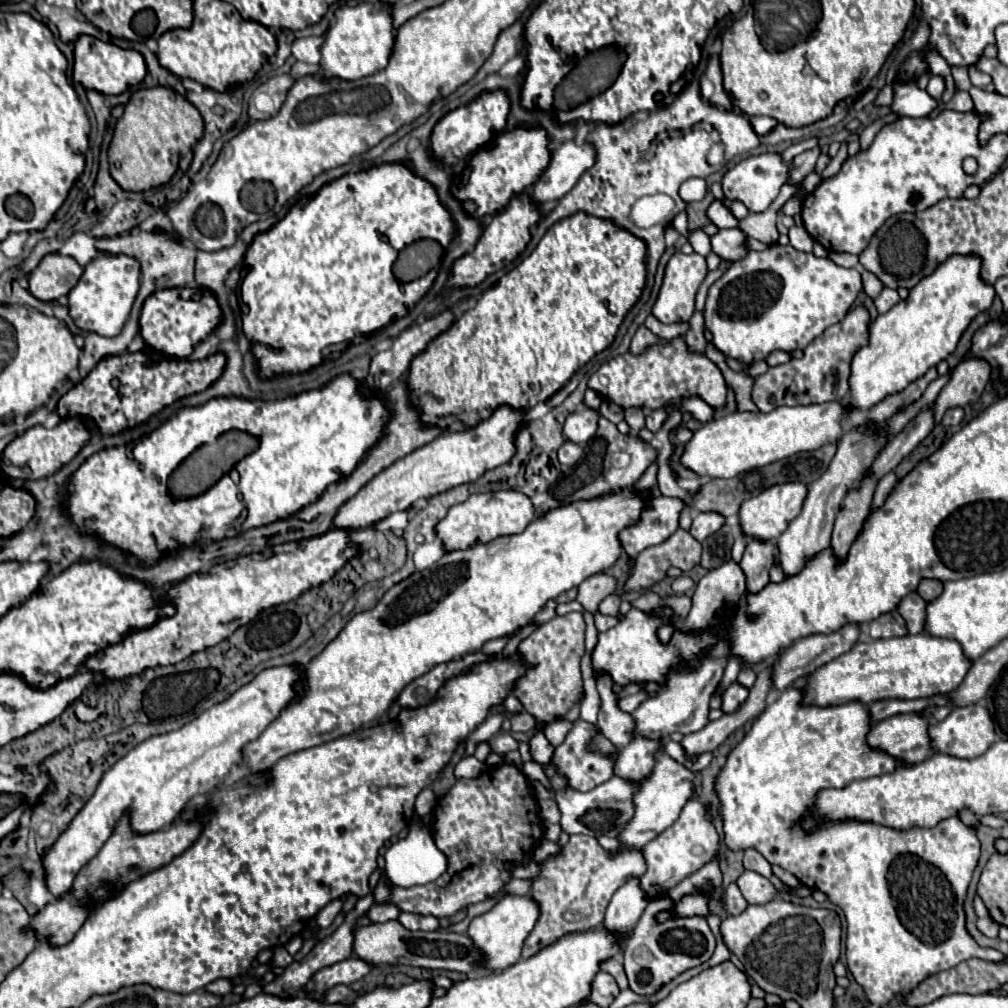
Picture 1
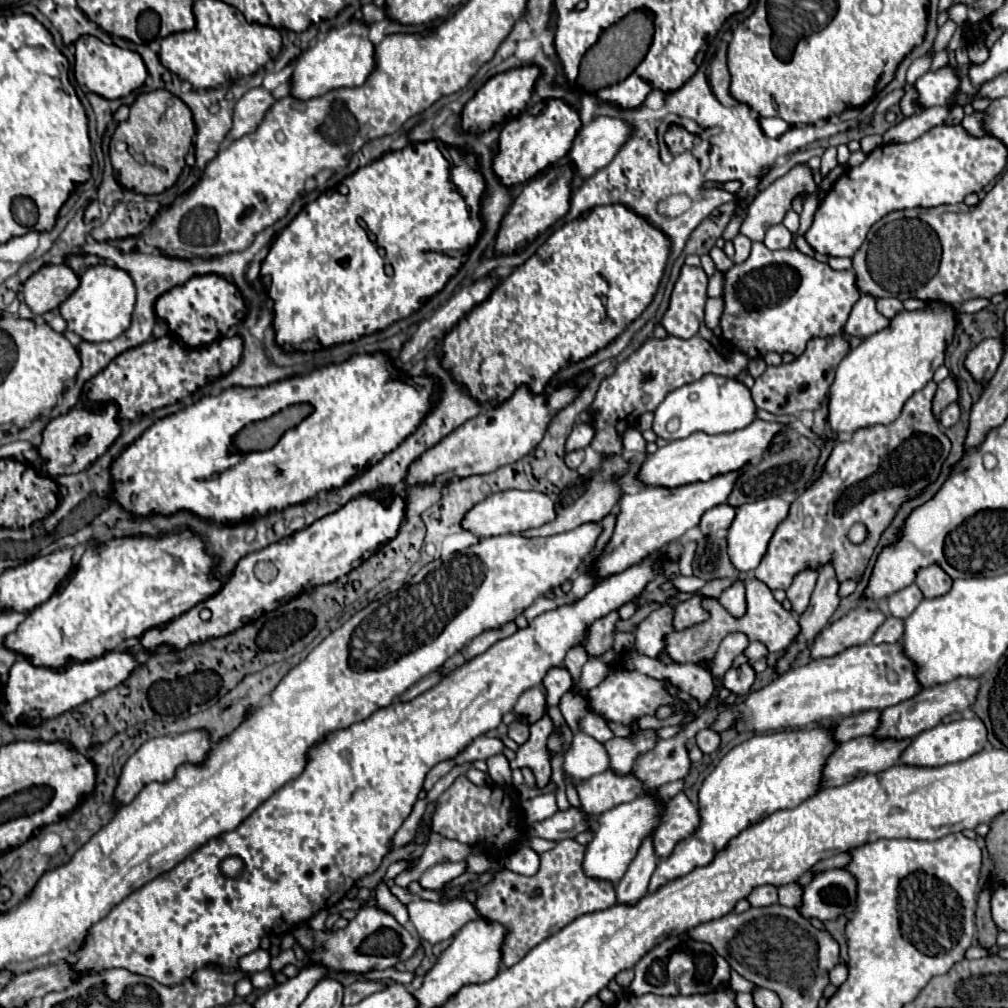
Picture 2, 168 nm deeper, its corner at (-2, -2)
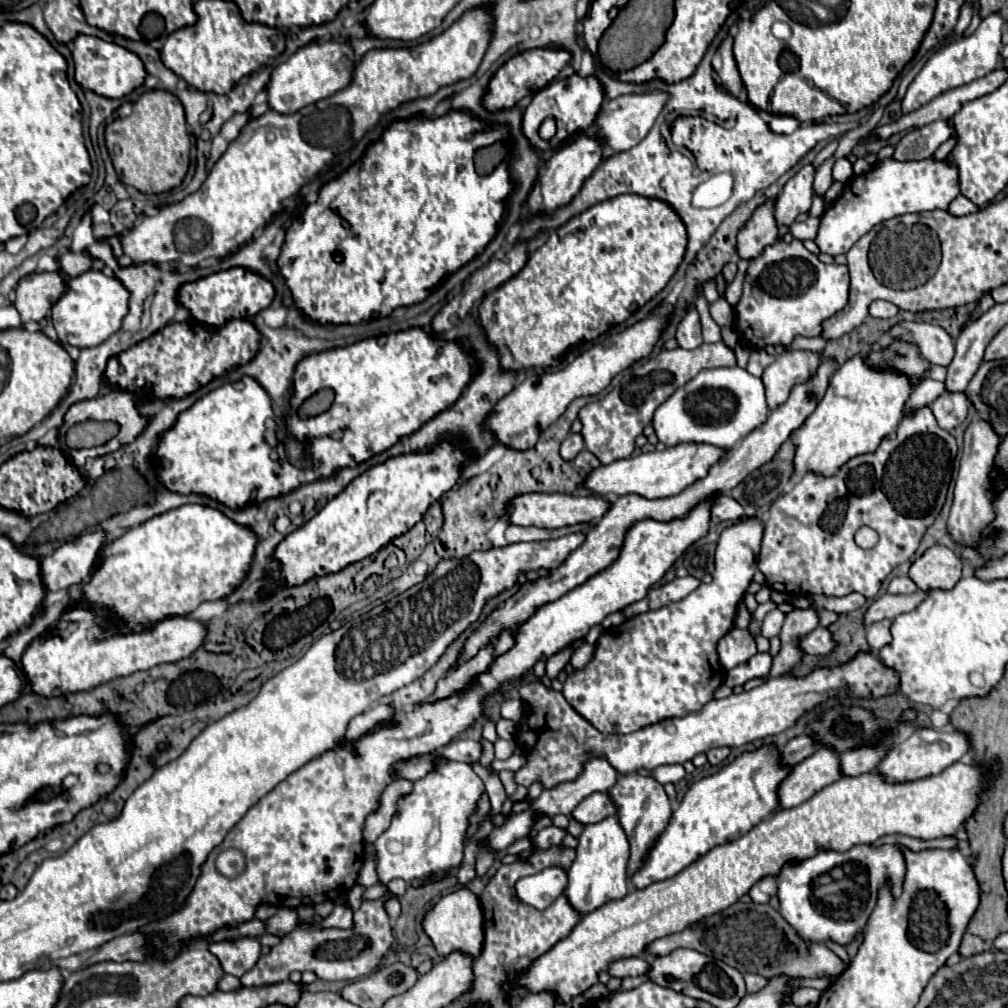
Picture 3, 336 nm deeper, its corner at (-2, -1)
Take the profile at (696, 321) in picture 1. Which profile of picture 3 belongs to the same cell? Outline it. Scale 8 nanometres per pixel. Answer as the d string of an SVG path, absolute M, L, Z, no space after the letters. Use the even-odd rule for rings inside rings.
M725 295L709 305L711 317L717 325L733 325L733 307L727 303Z

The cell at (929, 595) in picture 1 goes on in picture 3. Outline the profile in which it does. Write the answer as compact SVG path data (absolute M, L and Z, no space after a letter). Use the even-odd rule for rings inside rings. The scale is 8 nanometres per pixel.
M933 545L927 549L909 569L909 577L917 583L917 587L925 593L941 589L953 589L961 579L963 563L955 557L955 553L945 545Z

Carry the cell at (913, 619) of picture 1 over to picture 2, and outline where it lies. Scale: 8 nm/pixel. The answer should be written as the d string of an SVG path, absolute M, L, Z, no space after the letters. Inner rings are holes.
M909 584L907 588L901 588L897 592L893 592L891 596L887 596L887 604L893 616L897 618L907 618L923 600L921 590L917 588L917 584Z

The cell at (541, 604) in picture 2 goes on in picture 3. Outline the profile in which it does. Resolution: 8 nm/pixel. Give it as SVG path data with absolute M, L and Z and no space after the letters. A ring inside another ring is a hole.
M510 631L503 632L496 641L493 659L508 651L514 645L514 642L513 634Z

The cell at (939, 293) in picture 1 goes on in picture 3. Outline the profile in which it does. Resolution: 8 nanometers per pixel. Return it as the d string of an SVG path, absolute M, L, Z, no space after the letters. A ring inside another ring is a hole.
M865 353L847 359L839 371L833 373L829 389L817 409L805 425L791 435L791 441L797 445L795 473L807 471L809 465L815 473L833 475L851 457L875 451L881 439L901 421L913 389L915 385L909 385L909 377L901 377L901 373L893 373L893 369L869 369L869 365L865 365Z

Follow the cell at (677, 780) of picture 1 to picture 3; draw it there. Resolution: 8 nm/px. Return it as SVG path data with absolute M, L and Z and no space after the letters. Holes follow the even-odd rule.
M605 817L597 825L587 825L579 837L577 857L569 869L569 883L565 895L569 897L571 905L581 913L587 915L589 911L605 905L613 899L623 899L627 889L627 861L629 861L629 841L617 817Z

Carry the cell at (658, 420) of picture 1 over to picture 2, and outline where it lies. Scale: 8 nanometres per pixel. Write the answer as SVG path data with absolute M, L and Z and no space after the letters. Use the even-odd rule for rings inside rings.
M705 374L701 380L685 384L681 388L669 392L667 398L655 410L653 432L663 440L675 440L675 434L667 432L667 422L671 418L683 420L683 430L679 430L679 438L687 438L693 432L723 434L723 432L735 432L735 430L747 428L757 418L757 406L751 398L751 390L743 382L739 382L737 378ZM691 394L697 394L699 398L691 400L689 398Z

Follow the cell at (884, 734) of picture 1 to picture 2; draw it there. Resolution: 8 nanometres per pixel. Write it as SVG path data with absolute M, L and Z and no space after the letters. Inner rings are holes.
M861 736L861 738L853 738L853 740L845 742L845 744L837 746L833 750L833 754L827 758L827 762L823 766L823 772L821 772L819 788L841 786L841 784L845 784L853 778L859 778L859 776L865 776L865 774L877 774L881 770L887 770L889 766L899 762L899 756L901 756L901 752L905 750L907 744L909 744L909 740L897 742L893 738L877 742L877 738L873 738L873 736Z

